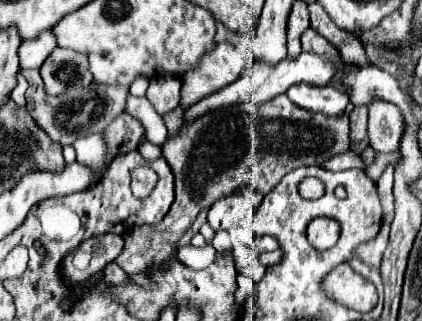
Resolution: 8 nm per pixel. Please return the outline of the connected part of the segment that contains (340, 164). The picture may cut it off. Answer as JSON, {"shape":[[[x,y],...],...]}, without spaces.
{"shape":[[[348,150],[348,152],[336,154],[328,162],[324,162],[324,168],[328,168],[328,170],[346,170],[346,168],[360,168],[365,170],[367,166],[360,156],[356,156],[356,153],[352,152],[352,150]]]}

